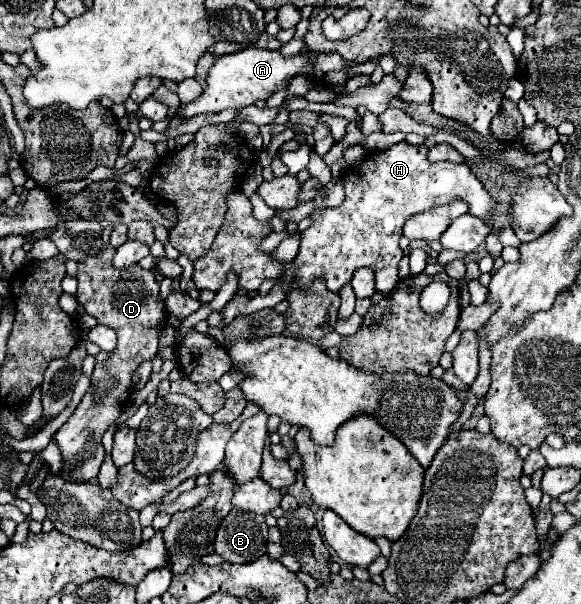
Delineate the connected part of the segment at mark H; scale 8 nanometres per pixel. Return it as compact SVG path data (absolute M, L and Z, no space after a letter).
M399 142L389 150L373 152L357 166L351 166L341 180L347 192L343 204L337 208L315 210L311 214L315 222L301 232L301 248L293 260L293 270L284 273L281 283L295 282L298 287L306 288L313 280L323 280L327 290L339 292L351 282L355 270L373 268L377 290L387 296L399 282L399 238L409 216L453 200L463 200L469 204L469 214L489 220L499 218L497 202L467 164L431 164L425 146Z

